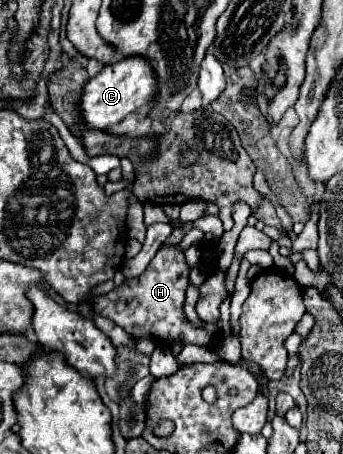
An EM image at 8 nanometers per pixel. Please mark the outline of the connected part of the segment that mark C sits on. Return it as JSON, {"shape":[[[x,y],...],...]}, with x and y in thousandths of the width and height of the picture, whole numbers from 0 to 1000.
{"shape":[[[356,128],[327,145],[303,145],[297,159],[251,181],[227,233],[239,242],[251,278],[262,278],[268,286],[309,286],[309,278],[356,269],[379,247],[397,247],[408,233],[431,229],[431,220],[443,220],[449,211],[449,194],[449,150],[437,150],[437,137],[426,137],[426,128]]]}

